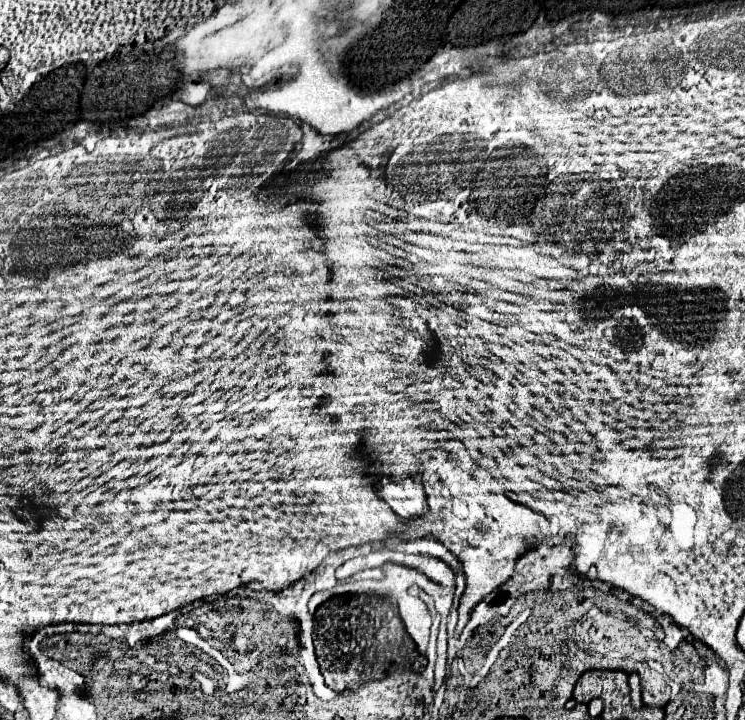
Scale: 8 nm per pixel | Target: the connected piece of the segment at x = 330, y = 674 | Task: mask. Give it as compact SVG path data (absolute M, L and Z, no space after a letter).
M327 593L315 609L315 653L321 663L325 683L333 691L357 689L369 681L387 677L393 671L423 673L427 659L417 651L413 639L407 635L403 621L391 597L375 597L367 593L335 595Z

